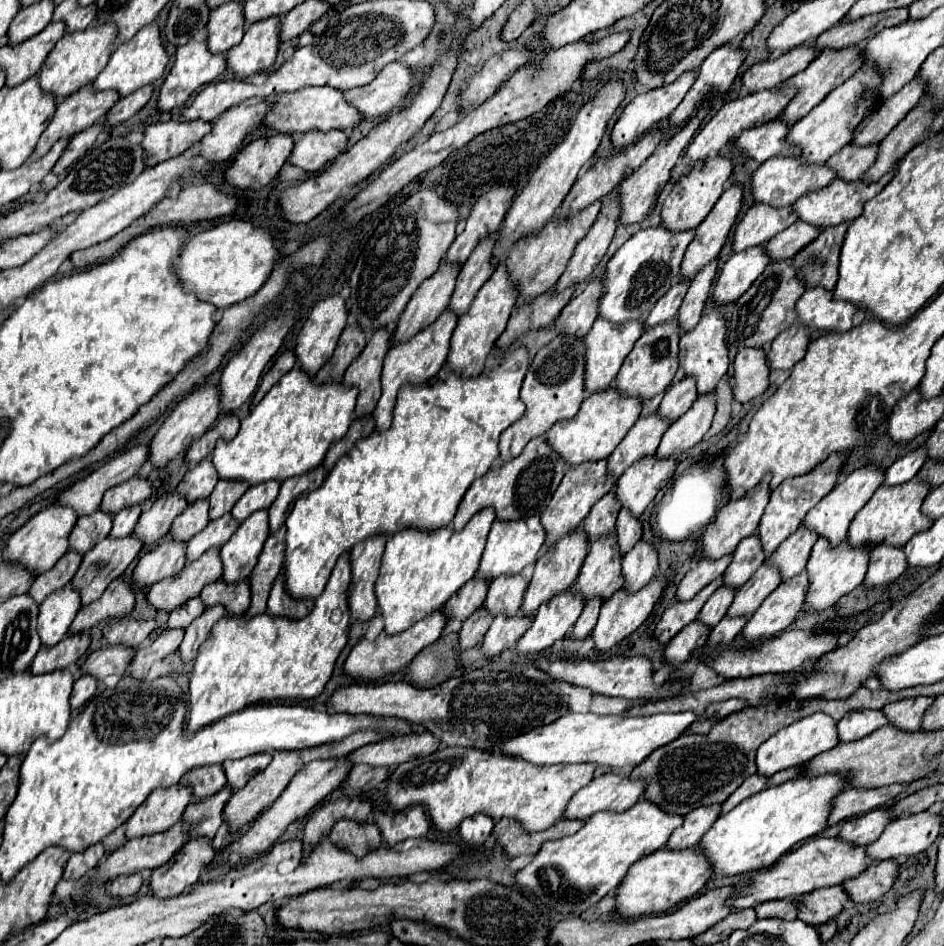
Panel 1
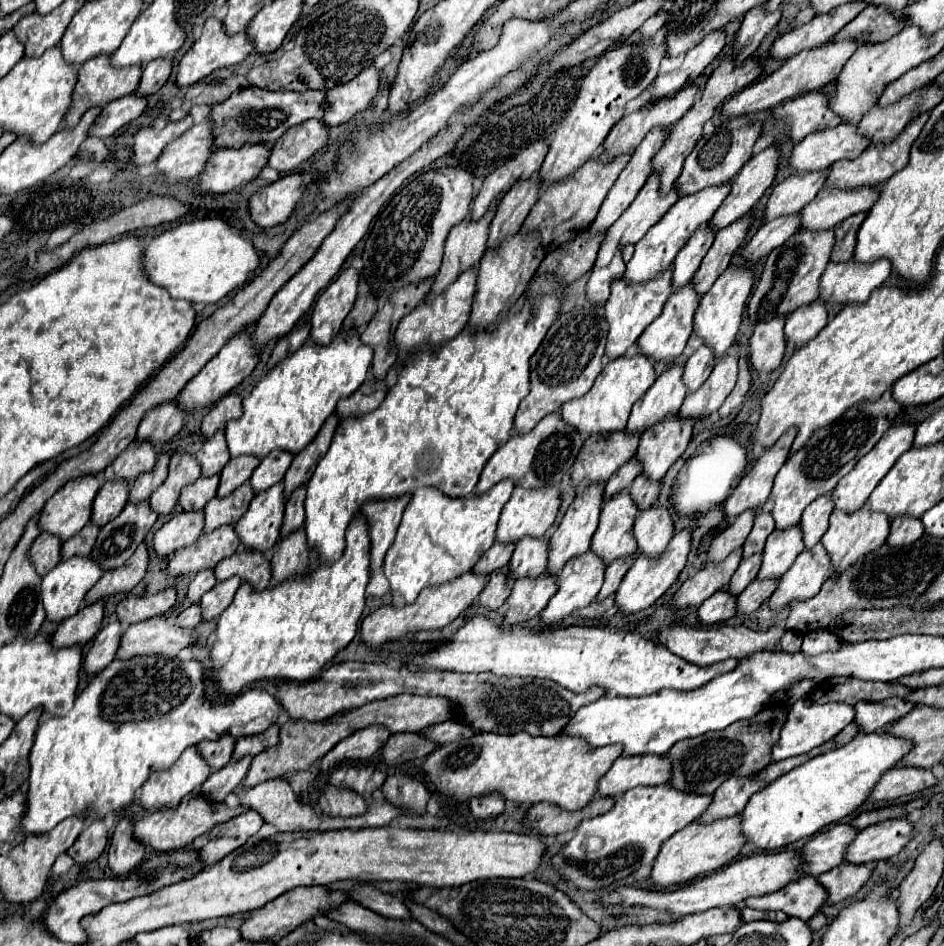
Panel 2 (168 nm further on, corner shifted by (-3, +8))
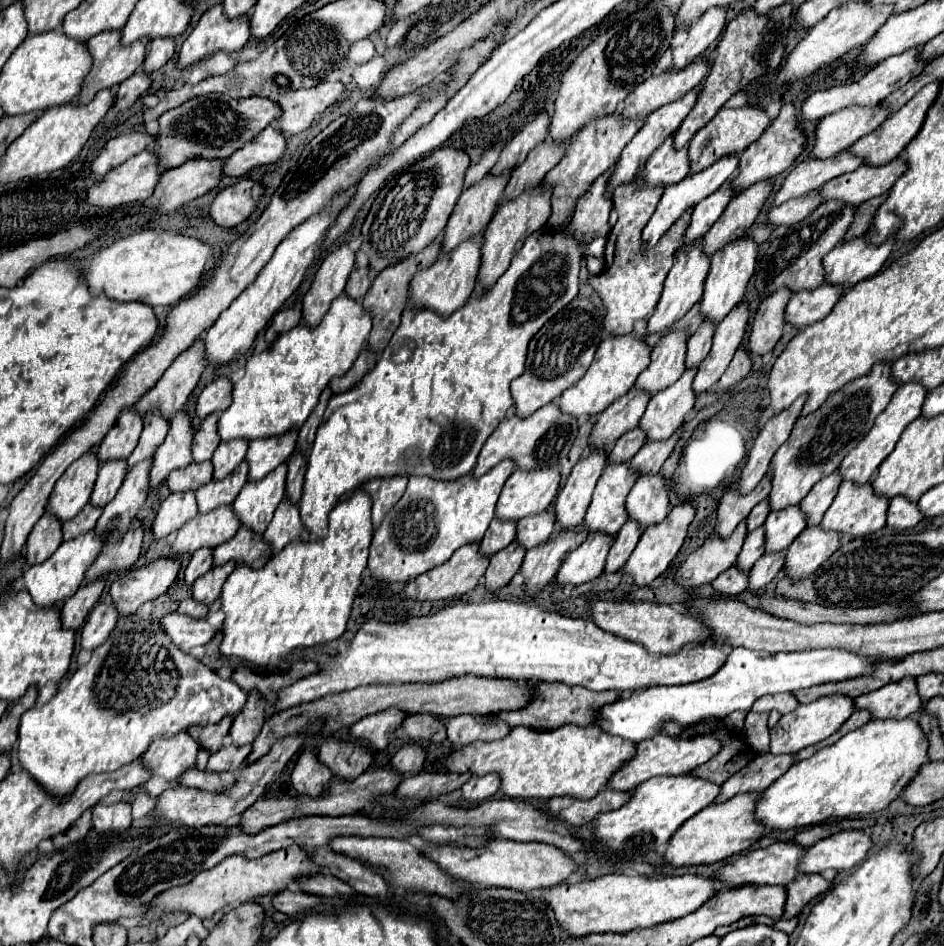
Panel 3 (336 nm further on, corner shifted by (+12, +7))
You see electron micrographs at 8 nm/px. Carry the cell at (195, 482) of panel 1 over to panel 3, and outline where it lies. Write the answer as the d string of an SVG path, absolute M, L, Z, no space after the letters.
M212 413L212 415L208 415L208 417L202 421L200 429L196 431L194 443L192 443L192 455L194 455L194 461L196 461L196 463L208 461L208 459L212 457L214 449L218 447L220 435L218 435L216 423L218 423L218 415Z

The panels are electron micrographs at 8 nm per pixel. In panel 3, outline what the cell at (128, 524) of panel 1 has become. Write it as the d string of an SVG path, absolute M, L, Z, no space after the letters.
M158 411L146 413L144 415L144 431L142 437L136 445L136 449L132 451L132 455L128 457L128 465L136 465L140 459L148 459L154 455L154 451L158 449L158 445L164 441L168 431L168 421L164 421L164 417Z

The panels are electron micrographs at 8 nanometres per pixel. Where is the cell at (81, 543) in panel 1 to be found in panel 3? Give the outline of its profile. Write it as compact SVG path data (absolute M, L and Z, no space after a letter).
M106 461L98 471L94 493L90 497L92 505L98 505L98 507L108 505L114 499L114 495L118 493L126 473L128 473L126 461Z

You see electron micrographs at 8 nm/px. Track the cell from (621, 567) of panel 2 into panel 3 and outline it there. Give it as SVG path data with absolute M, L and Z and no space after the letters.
M628 519L628 521L622 525L620 533L616 535L616 539L614 539L614 545L612 545L612 549L610 549L610 555L608 555L608 561L606 561L604 571L610 571L610 573L612 573L612 571L622 569L624 563L628 561L628 557L632 555L636 543L638 543L638 539L640 539L640 535L642 535L642 527L640 527L636 521Z

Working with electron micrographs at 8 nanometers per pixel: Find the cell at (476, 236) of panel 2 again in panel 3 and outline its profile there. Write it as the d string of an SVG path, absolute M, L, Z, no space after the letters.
M514 167L506 169L504 173L500 175L492 175L492 173L486 173L478 183L470 185L468 189L462 191L450 219L448 219L448 225L444 229L444 243L442 243L442 253L446 253L448 249L454 249L456 245L460 245L460 241L466 241L468 237L474 237L474 235L480 235L488 221L492 219L494 211L498 209L498 203L500 203L500 197L502 197L502 191L506 189L508 185L508 179L510 179L510 173L512 173Z

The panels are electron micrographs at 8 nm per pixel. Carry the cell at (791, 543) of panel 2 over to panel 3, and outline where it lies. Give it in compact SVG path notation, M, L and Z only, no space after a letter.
M790 505L780 511L772 511L766 517L766 551L784 551L806 529L806 515L800 513L800 505Z

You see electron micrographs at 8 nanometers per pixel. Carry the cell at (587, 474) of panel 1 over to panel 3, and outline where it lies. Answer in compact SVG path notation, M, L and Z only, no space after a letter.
M632 387L626 395L614 401L604 413L600 413L598 423L590 435L590 447L612 449L616 439L620 439L628 429L634 429L650 401L650 395L642 389Z

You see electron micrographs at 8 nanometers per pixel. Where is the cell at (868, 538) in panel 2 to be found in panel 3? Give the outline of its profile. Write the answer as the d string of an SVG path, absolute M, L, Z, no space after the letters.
M844 481L840 485L840 491L838 491L834 503L824 513L824 519L822 519L820 527L826 529L826 531L842 531L846 535L846 539L864 537L864 535L876 533L878 529L882 529L886 525L888 505L890 505L890 499L882 497L882 495L876 495L870 481L868 483Z

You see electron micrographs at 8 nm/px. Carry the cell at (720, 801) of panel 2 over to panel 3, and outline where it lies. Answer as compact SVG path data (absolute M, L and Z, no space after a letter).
M772 753L758 755L720 787L720 797L714 803L728 801L734 795L746 791L760 793L766 787L770 787L778 777L782 777L792 765L794 755L772 755Z

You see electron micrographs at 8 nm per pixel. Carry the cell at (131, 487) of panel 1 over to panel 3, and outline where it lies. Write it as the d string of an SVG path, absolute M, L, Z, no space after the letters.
M128 407L126 411L120 413L114 427L108 431L104 441L100 443L100 449L98 449L100 463L110 459L130 457L130 453L134 451L140 439L140 433L142 433L142 415L136 409Z

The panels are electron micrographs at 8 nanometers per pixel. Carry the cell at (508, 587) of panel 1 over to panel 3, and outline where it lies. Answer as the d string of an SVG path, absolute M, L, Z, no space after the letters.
M546 509L538 515L524 517L518 521L516 541L520 541L522 547L536 547L536 545L548 541L548 537L554 533L554 529L556 529L554 513Z

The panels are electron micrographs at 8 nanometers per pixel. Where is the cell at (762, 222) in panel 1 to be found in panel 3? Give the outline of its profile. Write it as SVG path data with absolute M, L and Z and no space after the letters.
M850 151L838 153L836 157L828 157L828 159L810 157L808 161L798 163L790 171L790 175L786 177L782 189L776 193L774 205L780 205L780 203L784 203L788 199L810 193L812 189L828 183L830 179L858 169L862 163L864 163L864 159L852 155Z

